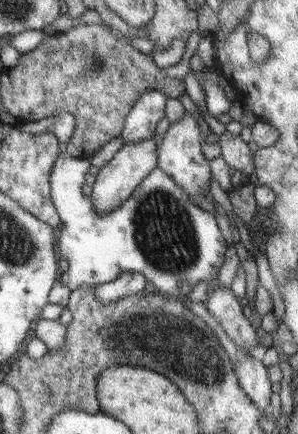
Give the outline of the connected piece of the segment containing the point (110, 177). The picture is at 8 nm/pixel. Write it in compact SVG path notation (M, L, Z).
M154 139L142 140L136 144L124 144L110 159L107 166L103 166L92 186L91 201L97 213L107 213L130 198L136 187L157 167L157 144Z

